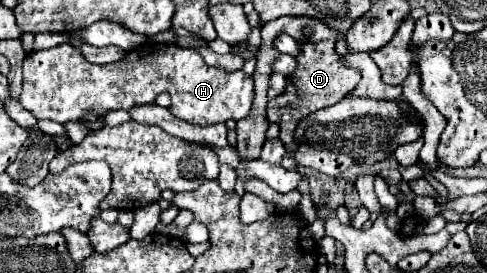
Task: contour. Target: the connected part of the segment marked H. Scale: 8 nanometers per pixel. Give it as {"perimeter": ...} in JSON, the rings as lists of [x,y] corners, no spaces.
{"perimeter":[[[146,42],[122,56],[122,60],[112,62],[112,64],[92,64],[86,62],[82,52],[70,44],[58,44],[50,50],[38,50],[30,52],[24,58],[24,88],[20,94],[20,104],[32,112],[36,118],[44,120],[54,120],[54,122],[68,122],[68,120],[80,120],[84,110],[94,110],[96,114],[104,116],[108,110],[130,110],[130,106],[138,104],[150,104],[156,100],[158,94],[168,92],[172,98],[170,112],[186,120],[190,124],[198,126],[208,126],[216,122],[226,122],[226,120],[242,120],[248,116],[252,98],[254,98],[254,82],[252,76],[244,74],[242,70],[236,72],[226,72],[224,68],[212,68],[208,66],[202,56],[198,56],[196,50],[190,48],[180,48],[176,44],[162,44],[158,46],[156,42]]]}

